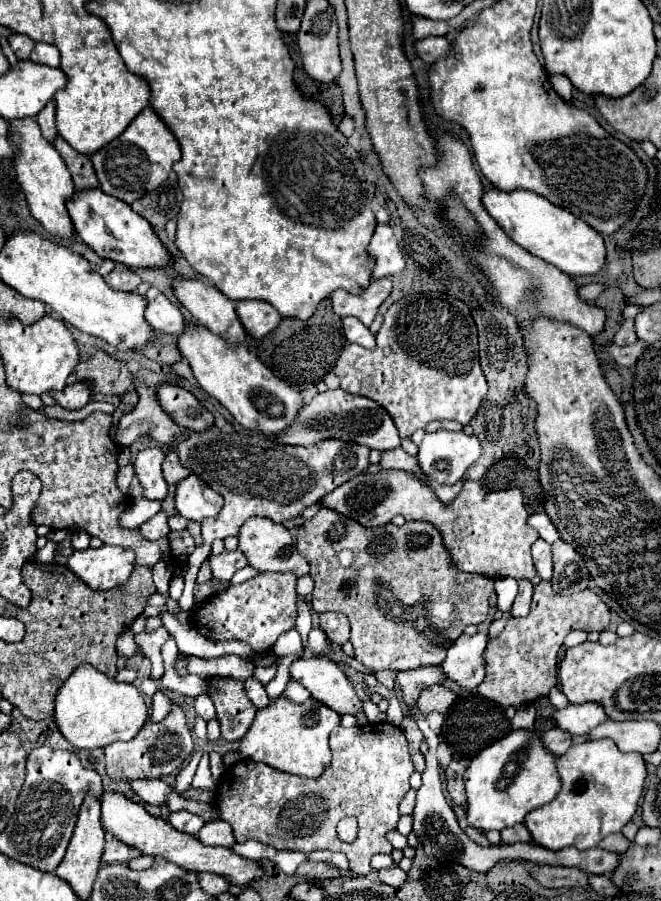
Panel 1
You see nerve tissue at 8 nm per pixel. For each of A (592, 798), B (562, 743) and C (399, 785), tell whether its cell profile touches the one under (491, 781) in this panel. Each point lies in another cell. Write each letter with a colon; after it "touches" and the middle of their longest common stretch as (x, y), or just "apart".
A: touches (553, 798)
B: touches (545, 748)
C: apart

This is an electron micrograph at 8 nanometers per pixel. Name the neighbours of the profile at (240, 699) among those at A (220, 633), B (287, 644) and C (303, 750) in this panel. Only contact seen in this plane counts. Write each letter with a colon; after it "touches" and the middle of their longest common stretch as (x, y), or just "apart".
A: apart
B: apart
C: touches (249, 726)

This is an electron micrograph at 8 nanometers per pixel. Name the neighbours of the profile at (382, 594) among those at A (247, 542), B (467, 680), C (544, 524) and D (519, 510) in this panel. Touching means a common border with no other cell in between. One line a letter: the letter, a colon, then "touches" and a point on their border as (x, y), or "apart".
A: touches (302, 556)
B: touches (448, 647)
C: apart
D: touches (448, 551)

